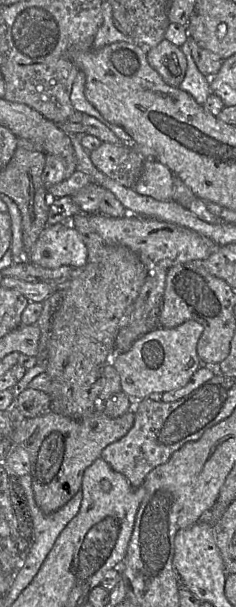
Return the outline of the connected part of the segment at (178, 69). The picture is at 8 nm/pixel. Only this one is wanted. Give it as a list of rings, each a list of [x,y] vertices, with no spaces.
[[[163,39],[146,51],[146,58],[166,84],[179,88],[187,71],[187,60],[179,47]]]

